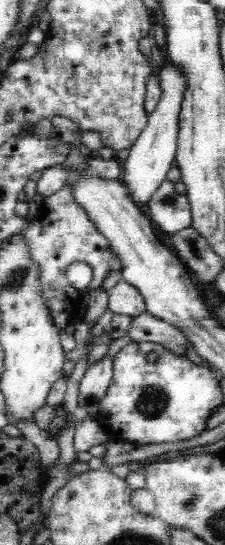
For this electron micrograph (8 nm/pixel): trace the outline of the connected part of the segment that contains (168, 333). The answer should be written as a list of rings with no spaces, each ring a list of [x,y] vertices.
[[[146,311],[144,314],[133,318],[132,326],[129,327],[127,335],[134,342],[156,342],[181,357],[184,355],[186,348],[192,350],[186,335],[180,332],[179,328],[153,318]]]

